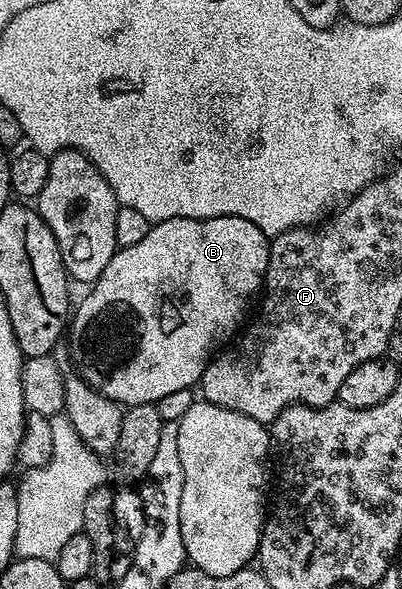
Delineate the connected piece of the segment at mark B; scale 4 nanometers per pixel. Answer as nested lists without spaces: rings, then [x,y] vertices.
[[[173,217],[167,221],[151,224],[148,235],[144,235],[144,239],[140,239],[140,243],[132,243],[132,247],[117,249],[112,255],[112,259],[108,259],[108,267],[104,267],[104,271],[100,271],[97,279],[87,288],[90,290],[87,291],[86,298],[79,305],[77,302],[76,308],[73,310],[72,320],[68,325],[68,344],[78,374],[93,389],[100,391],[100,395],[112,399],[123,407],[153,405],[160,399],[164,399],[164,395],[169,395],[171,391],[194,389],[201,382],[211,357],[215,356],[220,347],[225,346],[243,328],[244,322],[247,320],[246,312],[250,309],[250,300],[254,296],[255,300],[263,292],[270,242],[271,238],[266,237],[264,231],[260,231],[260,227],[256,227],[256,223],[248,223],[248,219],[239,217],[209,217],[208,219]]]

